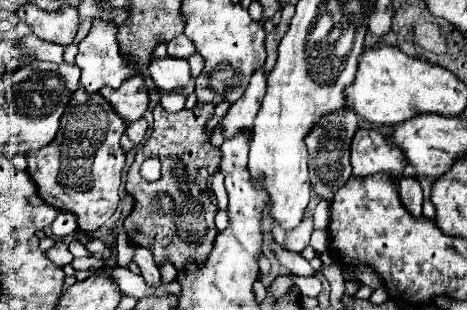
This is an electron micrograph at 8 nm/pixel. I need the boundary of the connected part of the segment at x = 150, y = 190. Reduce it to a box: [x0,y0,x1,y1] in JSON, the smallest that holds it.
[125,103,221,273]

